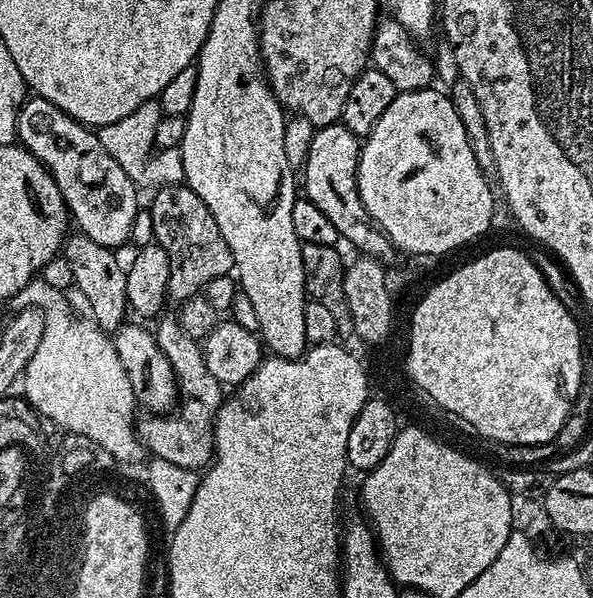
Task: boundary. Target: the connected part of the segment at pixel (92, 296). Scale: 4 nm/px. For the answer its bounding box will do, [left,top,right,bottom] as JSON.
[62,232,130,335]

